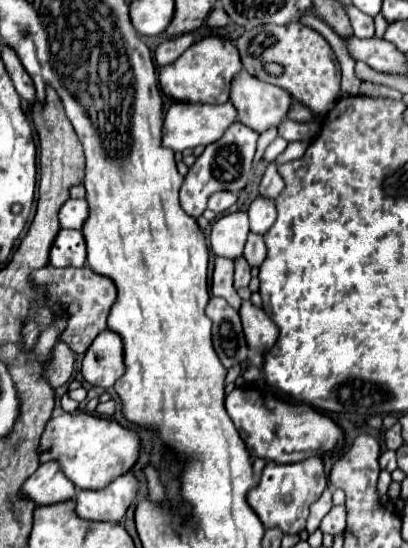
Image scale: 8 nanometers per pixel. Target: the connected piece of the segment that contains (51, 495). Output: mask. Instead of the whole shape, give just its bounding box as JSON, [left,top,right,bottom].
[23,461,77,505]

